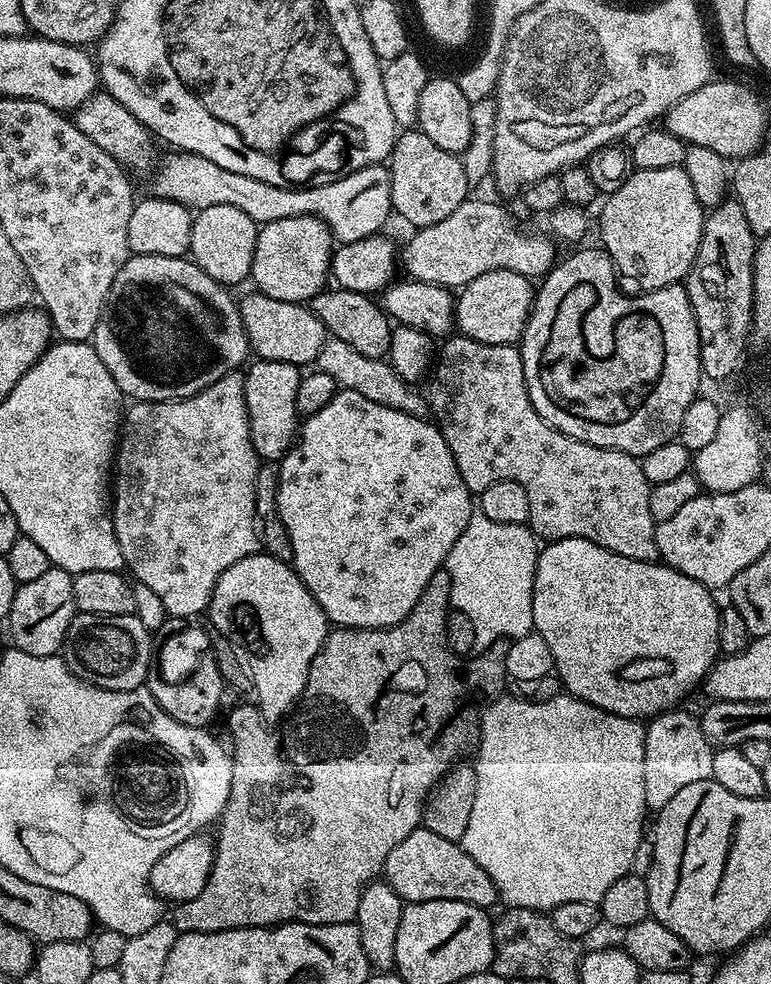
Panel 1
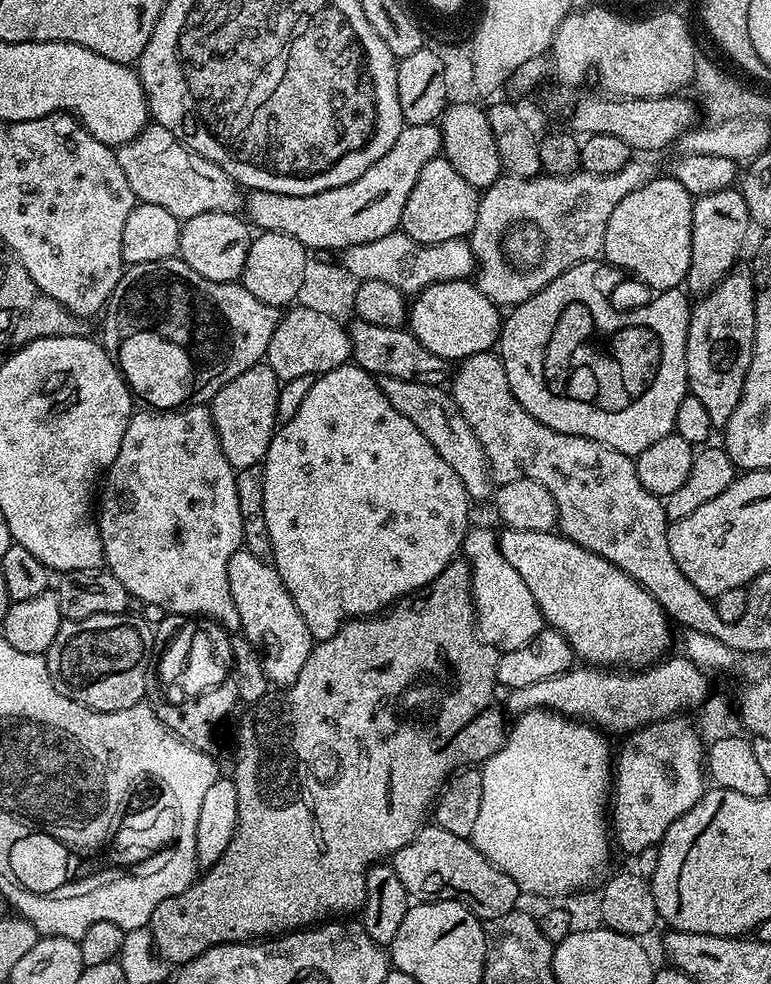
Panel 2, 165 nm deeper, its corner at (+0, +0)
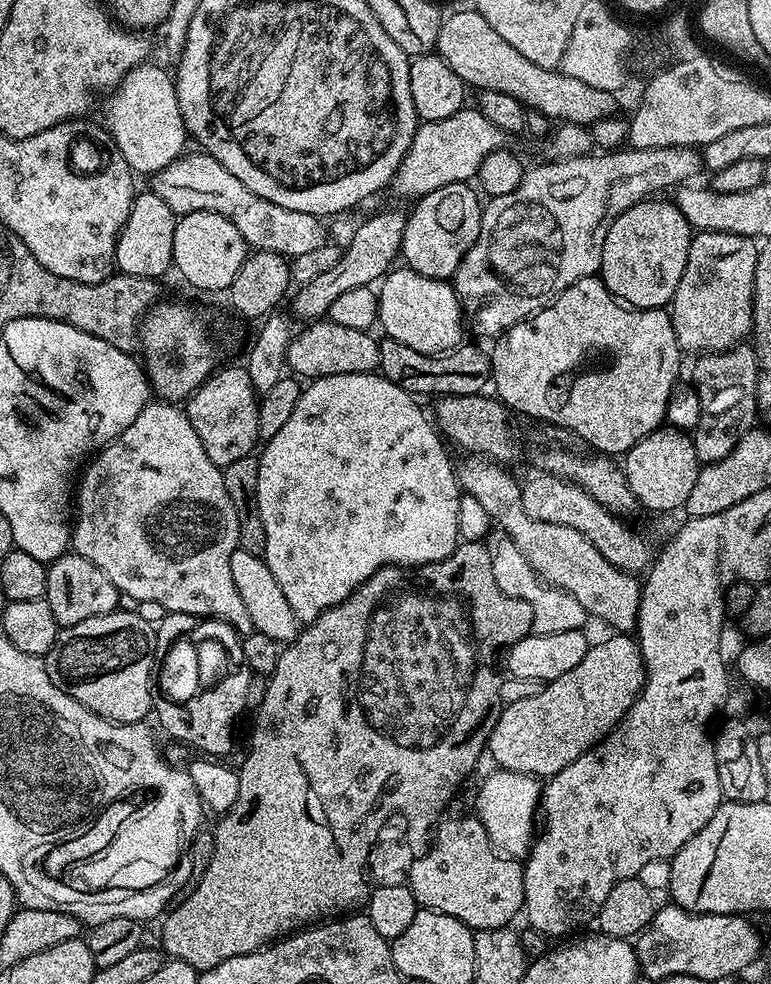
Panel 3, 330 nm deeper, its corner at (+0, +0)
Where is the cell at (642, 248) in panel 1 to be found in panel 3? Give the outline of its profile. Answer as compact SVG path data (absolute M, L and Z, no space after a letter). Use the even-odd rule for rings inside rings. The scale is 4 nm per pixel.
M662 198L639 200L630 210L618 214L606 230L606 242L602 242L602 262L598 273L600 281L607 286L608 291L617 301L631 306L633 309L664 308L671 305L674 290L678 290L678 282L682 282L682 274L686 270L686 258L690 250L690 242L694 229L687 218L676 209L675 203Z

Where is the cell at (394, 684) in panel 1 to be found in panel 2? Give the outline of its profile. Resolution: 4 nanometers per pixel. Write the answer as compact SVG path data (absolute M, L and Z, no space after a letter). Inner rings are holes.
M463 558L452 560L446 566L446 570L442 570L442 574L438 574L438 578L434 578L426 585L425 588L419 588L417 592L411 592L408 596L403 596L397 600L390 608L385 608L383 612L374 615L357 618L343 624L339 630L330 638L313 643L310 650L310 658L306 658L306 663L302 665L302 670L298 674L298 678L294 678L292 684L287 685L283 690L275 696L269 694L265 696L260 703L257 703L244 716L244 721L240 724L240 733L236 736L236 773L234 779L236 789L238 790L238 818L236 819L236 829L234 830L234 838L230 838L230 846L226 846L226 854L222 854L222 858L218 858L218 862L214 862L212 868L207 869L199 878L192 881L192 885L182 894L166 898L166 902L158 902L158 910L154 910L150 929L155 940L156 948L162 959L169 965L179 966L190 962L198 954L202 954L206 950L210 950L219 944L243 944L245 942L259 942L265 938L276 938L281 934L287 934L297 930L307 929L309 926L315 925L317 922L332 922L337 918L344 918L347 912L359 913L364 906L366 898L366 878L368 877L368 869L373 867L377 862L383 861L385 858L391 857L399 848L406 846L406 842L410 842L421 828L425 827L426 821L429 819L430 813L433 811L437 802L437 797L442 789L448 784L450 777L457 770L463 769L465 766L480 766L485 760L488 760L496 751L504 744L506 739L506 724L504 728L505 709L496 701L496 692L498 693L498 685L496 682L496 671L498 670L498 658L500 652L492 644L487 644L481 640L476 630L476 608L472 604L472 568L468 561Z

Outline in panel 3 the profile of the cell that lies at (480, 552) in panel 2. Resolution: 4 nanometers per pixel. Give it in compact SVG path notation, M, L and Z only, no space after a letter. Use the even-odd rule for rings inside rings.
M513 546L495 547L492 561L494 562L494 580L498 582L498 590L510 598L518 598L526 602L532 611L532 632L538 634L558 634L558 630L581 630L590 615L581 602L573 594L560 588L544 583L531 568L529 562L522 556L520 550Z

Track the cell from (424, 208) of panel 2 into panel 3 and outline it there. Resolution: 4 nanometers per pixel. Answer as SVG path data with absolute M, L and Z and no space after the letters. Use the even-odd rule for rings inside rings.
M467 183L451 184L427 192L413 203L416 205L412 212L407 213L408 221L402 236L400 256L403 263L418 275L435 280L455 277L462 258L470 246L474 246L480 233L482 200L475 187L468 187L472 186Z

